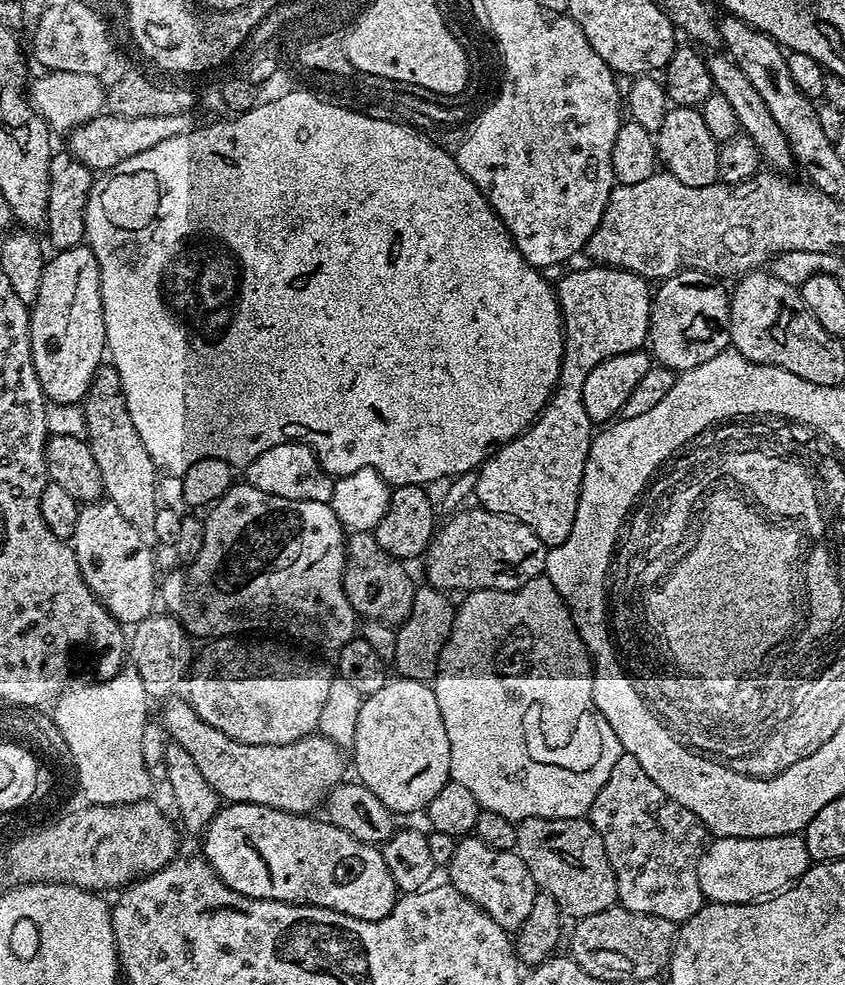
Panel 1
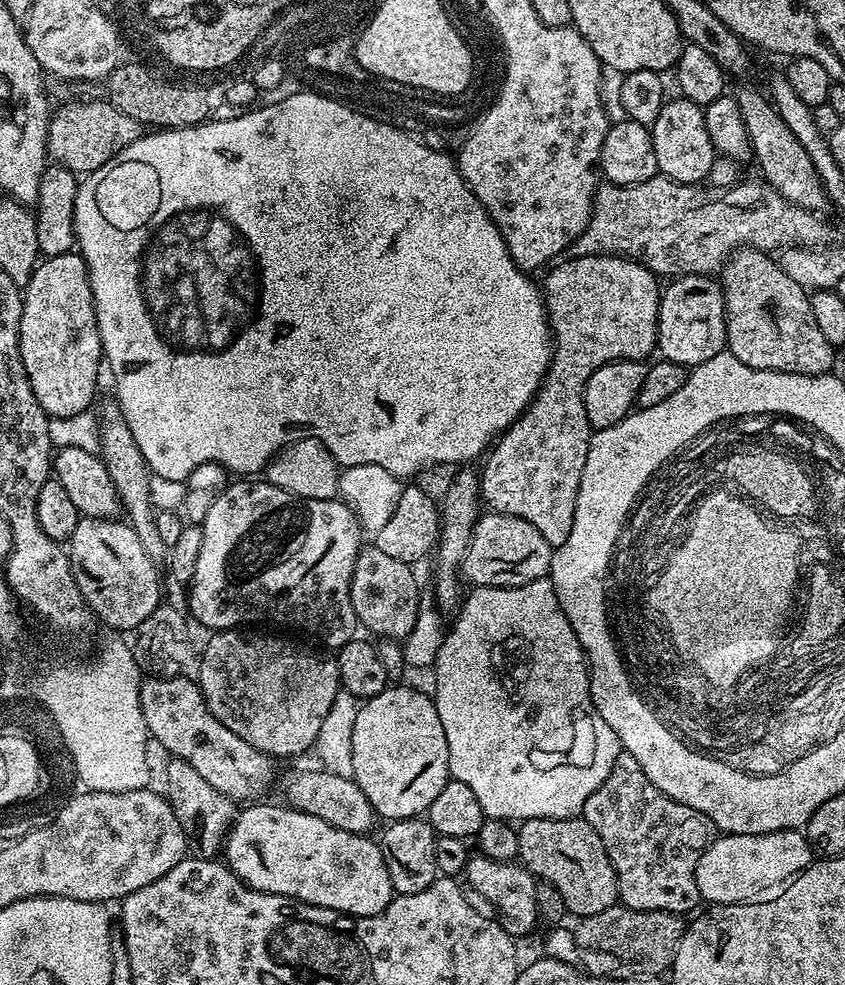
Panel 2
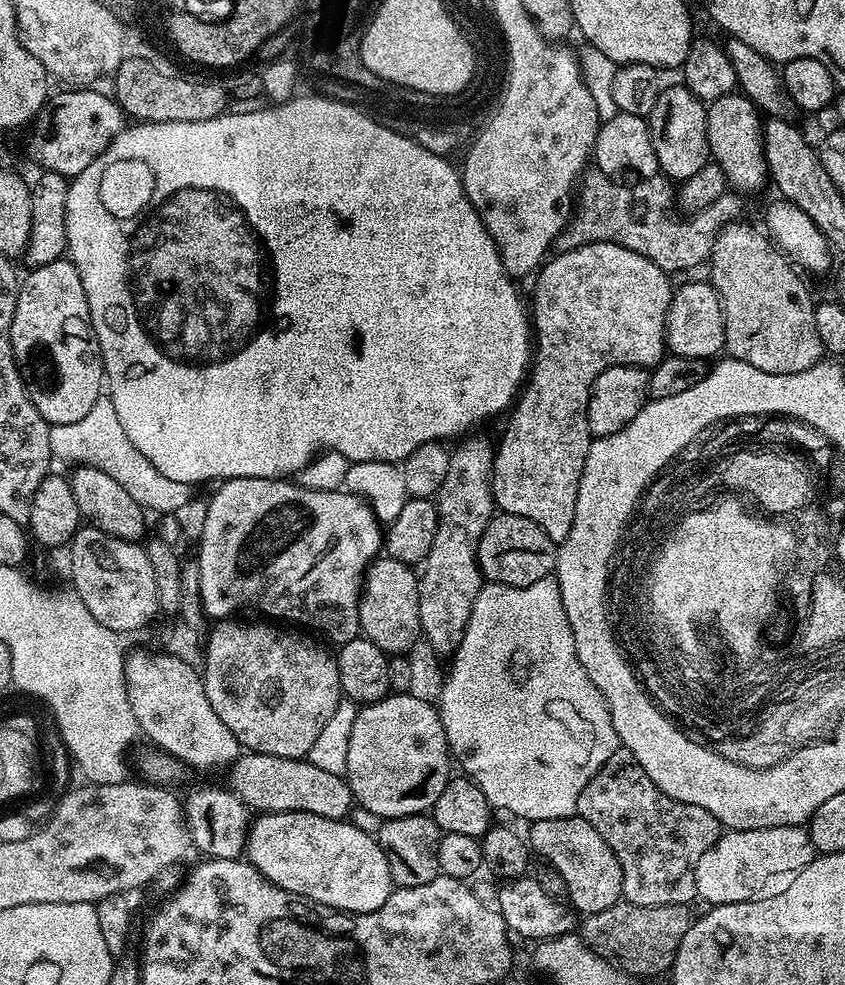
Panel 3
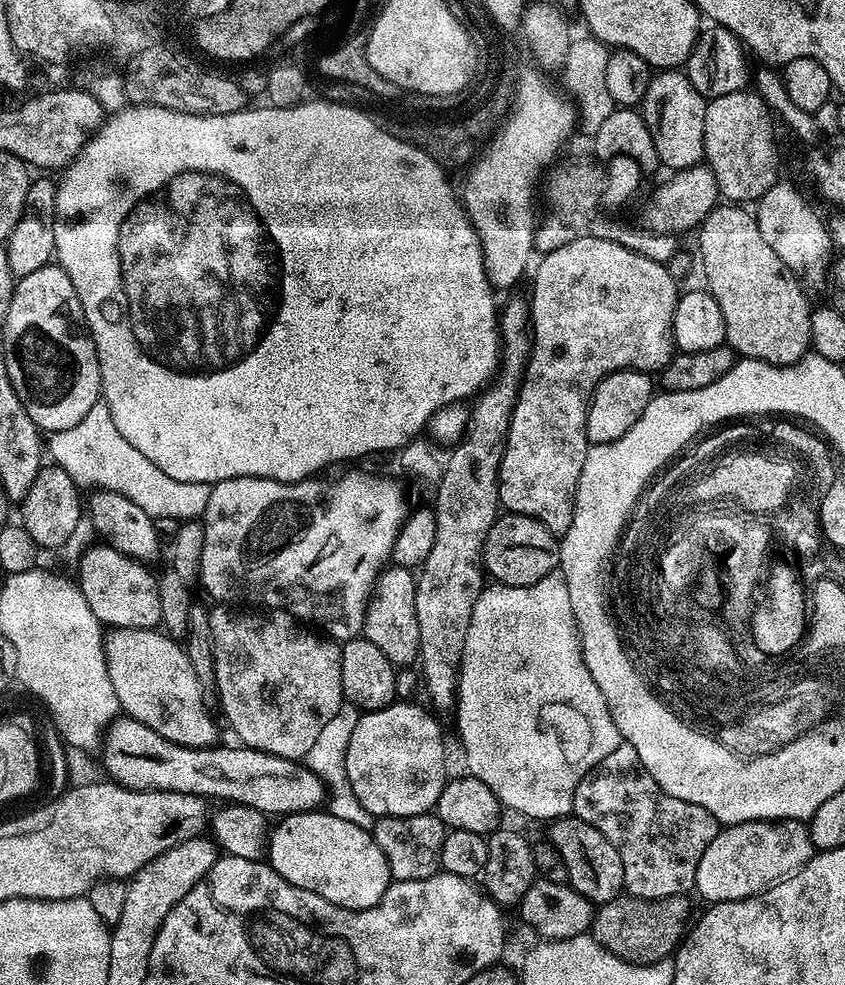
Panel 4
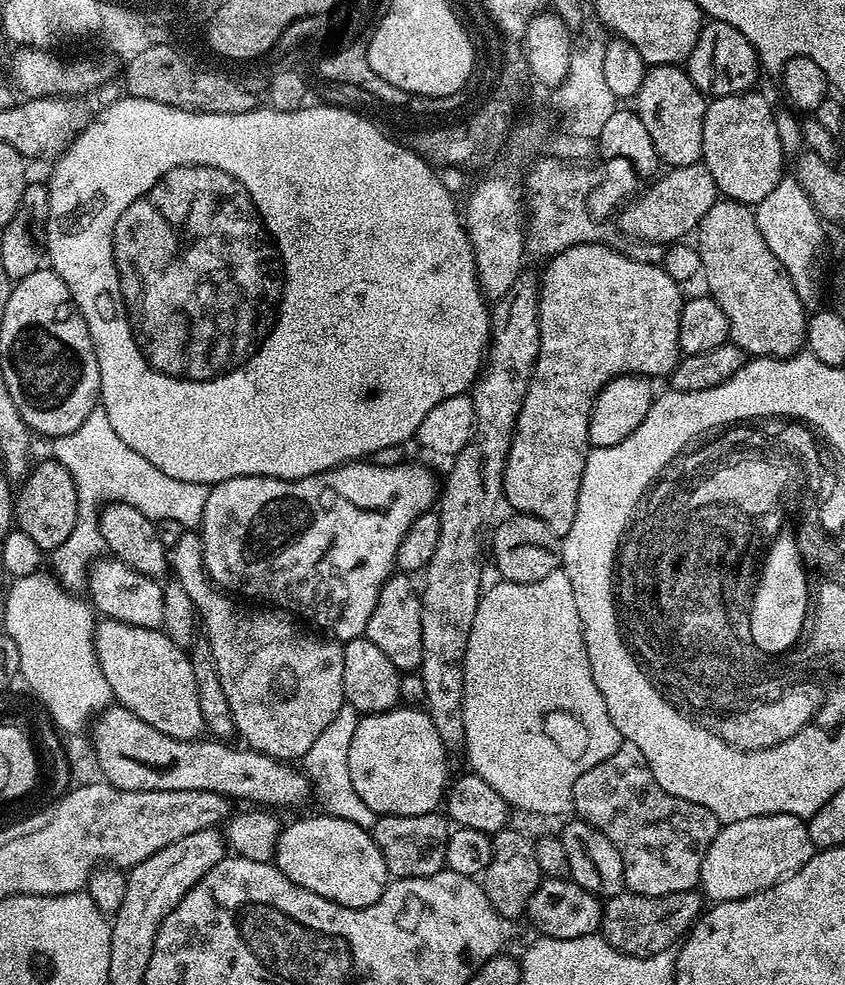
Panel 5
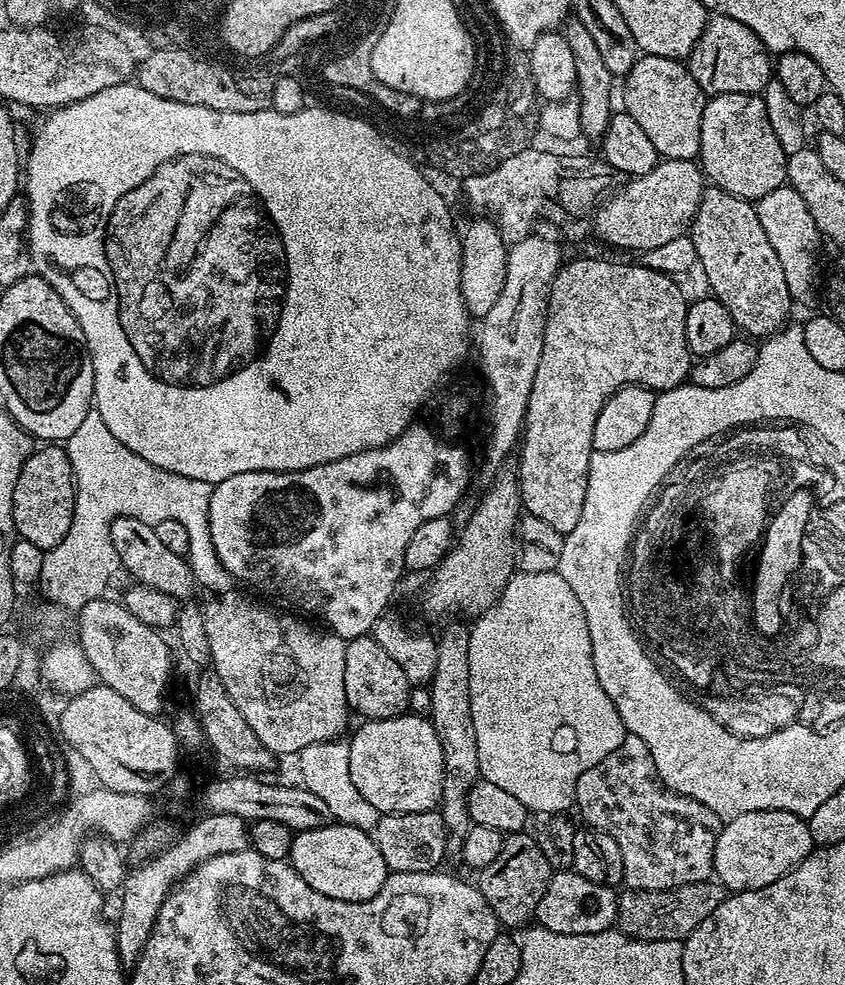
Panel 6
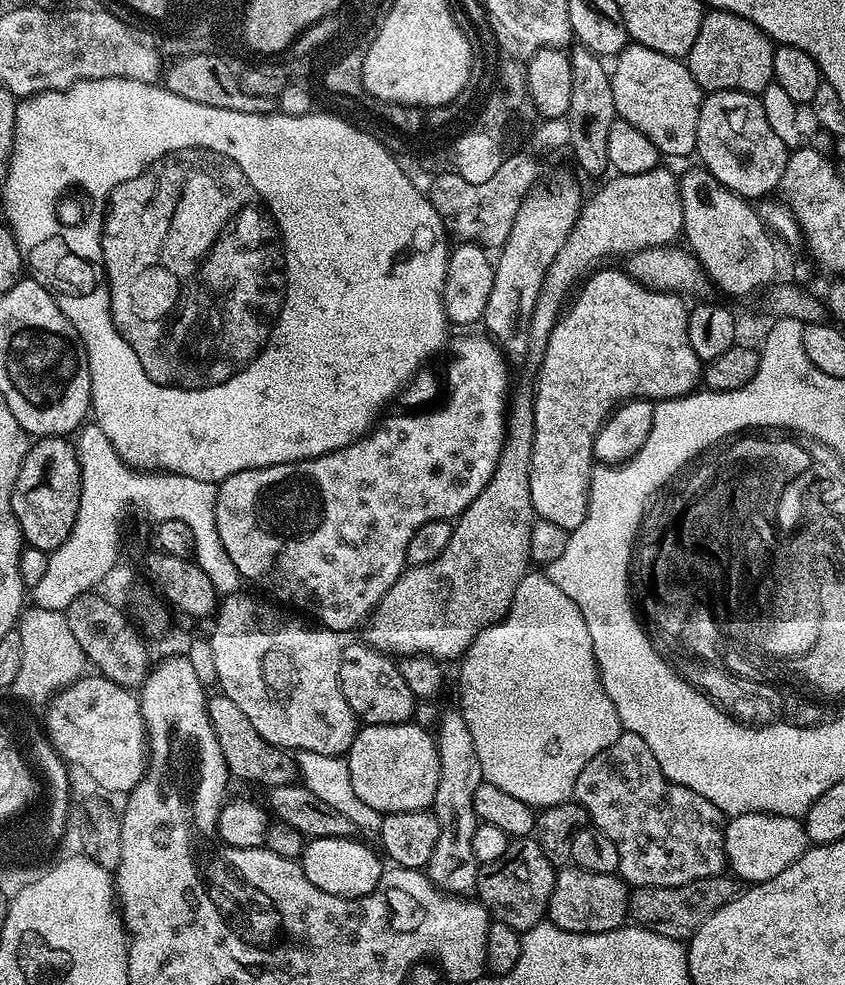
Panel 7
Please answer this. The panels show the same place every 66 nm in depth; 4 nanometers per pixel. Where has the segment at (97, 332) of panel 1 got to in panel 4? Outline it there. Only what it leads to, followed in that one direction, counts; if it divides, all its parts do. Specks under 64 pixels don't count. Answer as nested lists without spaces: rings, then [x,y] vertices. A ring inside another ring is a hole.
[[[59,263],[42,266],[42,270],[34,270],[34,274],[26,274],[15,281],[10,310],[6,314],[2,332],[6,374],[10,374],[14,394],[18,394],[22,406],[26,406],[26,414],[30,414],[37,428],[48,434],[58,430],[70,430],[70,426],[78,426],[78,422],[86,418],[90,406],[101,403],[100,363],[92,333],[88,331],[88,323],[84,321],[78,290],[74,290],[70,274],[66,274],[66,270],[60,267]]]

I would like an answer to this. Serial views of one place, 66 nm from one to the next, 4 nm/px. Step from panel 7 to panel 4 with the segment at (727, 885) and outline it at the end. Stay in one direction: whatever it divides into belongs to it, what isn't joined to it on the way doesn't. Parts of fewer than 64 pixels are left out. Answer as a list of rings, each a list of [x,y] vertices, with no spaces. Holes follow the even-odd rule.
[[[624,894],[595,909],[590,934],[602,947],[610,950],[610,954],[626,962],[657,964],[659,960],[669,959],[684,939],[693,919],[690,901],[688,896],[638,900],[634,896]]]

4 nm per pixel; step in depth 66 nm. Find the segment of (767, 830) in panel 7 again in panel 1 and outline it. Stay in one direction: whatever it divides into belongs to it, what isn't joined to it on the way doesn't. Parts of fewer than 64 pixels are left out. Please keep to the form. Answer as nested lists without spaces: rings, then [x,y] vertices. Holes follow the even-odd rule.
[[[803,835],[721,836],[705,847],[696,873],[700,888],[711,903],[754,904],[791,888],[809,866]]]

